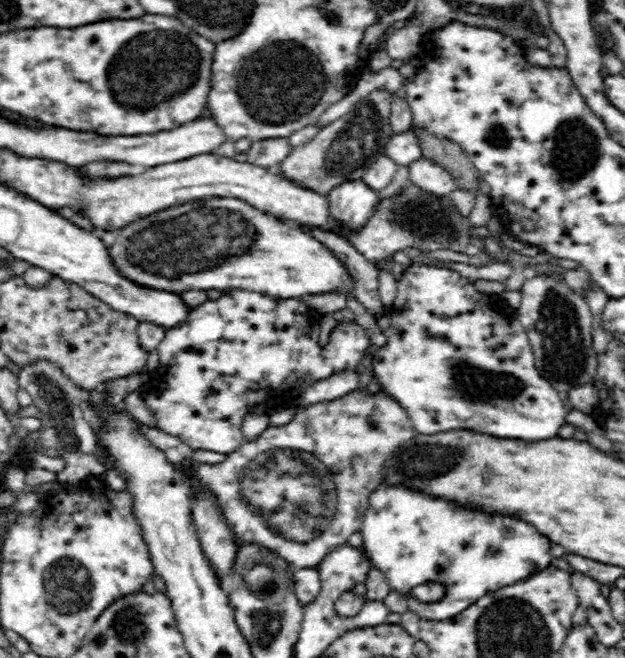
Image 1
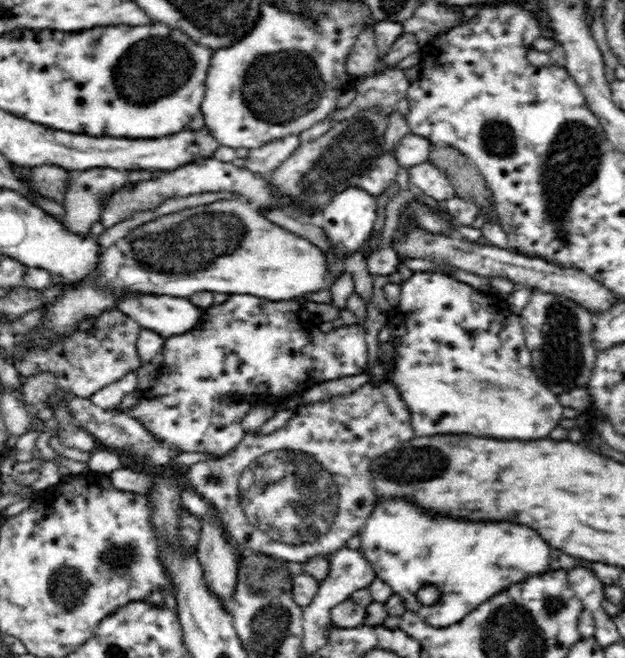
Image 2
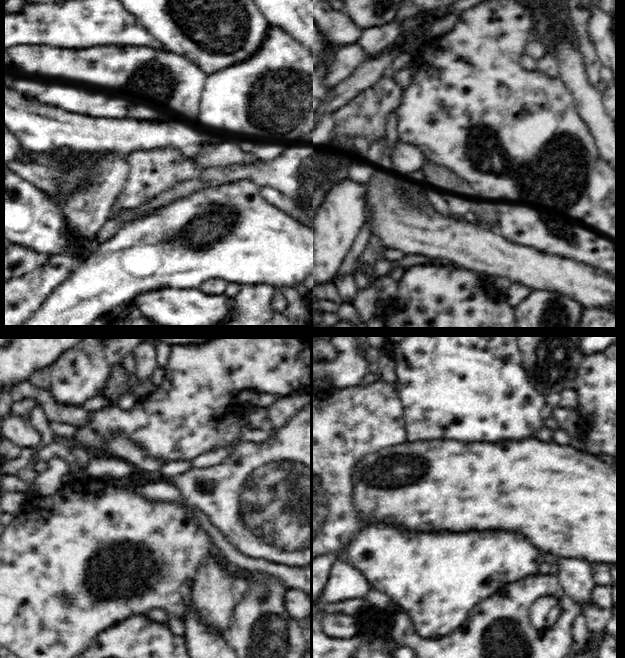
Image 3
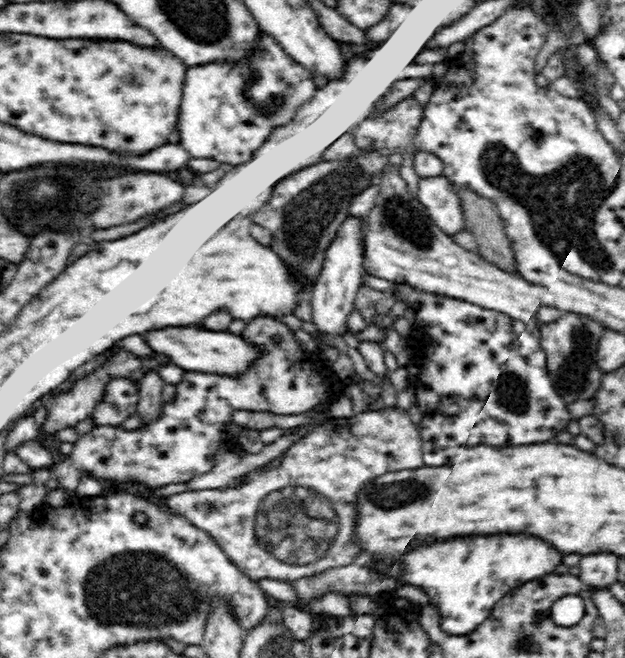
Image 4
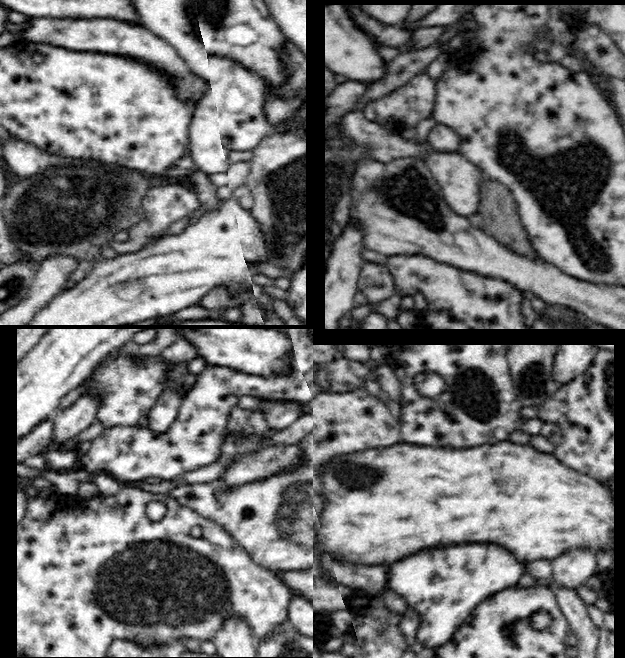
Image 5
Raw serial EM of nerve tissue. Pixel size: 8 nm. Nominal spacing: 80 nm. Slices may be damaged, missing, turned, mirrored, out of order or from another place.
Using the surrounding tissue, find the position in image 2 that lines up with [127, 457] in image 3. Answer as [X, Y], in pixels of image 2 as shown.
[129, 452]

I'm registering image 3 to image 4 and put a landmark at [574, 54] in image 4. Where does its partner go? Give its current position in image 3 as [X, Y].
[560, 38]

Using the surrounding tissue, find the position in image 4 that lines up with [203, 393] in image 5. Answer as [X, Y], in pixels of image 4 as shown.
[190, 404]

